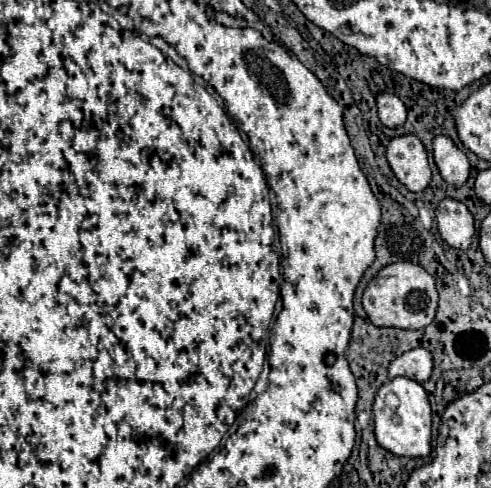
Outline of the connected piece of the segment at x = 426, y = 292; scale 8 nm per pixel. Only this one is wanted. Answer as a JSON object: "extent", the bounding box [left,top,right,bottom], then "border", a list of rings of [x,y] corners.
{"extent":[362,261,438,329],"border":[[[398,261],[378,271],[378,275],[368,283],[362,305],[368,319],[376,327],[398,327],[398,329],[424,329],[434,321],[438,303],[438,293],[434,277],[410,261]]]}

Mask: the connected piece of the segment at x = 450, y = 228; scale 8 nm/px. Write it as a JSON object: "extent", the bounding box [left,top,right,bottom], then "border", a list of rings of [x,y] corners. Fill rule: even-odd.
{"extent":[436,199,474,251],"border":[[[442,199],[436,207],[436,223],[440,237],[454,249],[466,251],[474,239],[474,219],[464,203]]]}

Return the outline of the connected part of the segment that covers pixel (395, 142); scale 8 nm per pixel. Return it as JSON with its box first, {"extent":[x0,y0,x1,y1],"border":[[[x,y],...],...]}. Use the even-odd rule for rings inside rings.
{"extent":[388,135,432,191],"border":[[[400,135],[388,143],[388,163],[398,181],[408,191],[424,191],[432,179],[428,155],[422,141],[414,135]]]}

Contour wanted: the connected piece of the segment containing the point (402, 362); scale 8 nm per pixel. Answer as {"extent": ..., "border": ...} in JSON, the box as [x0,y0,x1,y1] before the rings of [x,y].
{"extent":[388,347,432,383],"border":[[[422,347],[402,353],[388,367],[390,379],[408,377],[418,383],[424,383],[424,381],[428,381],[430,373],[432,373],[432,355],[428,349],[422,349]]]}

